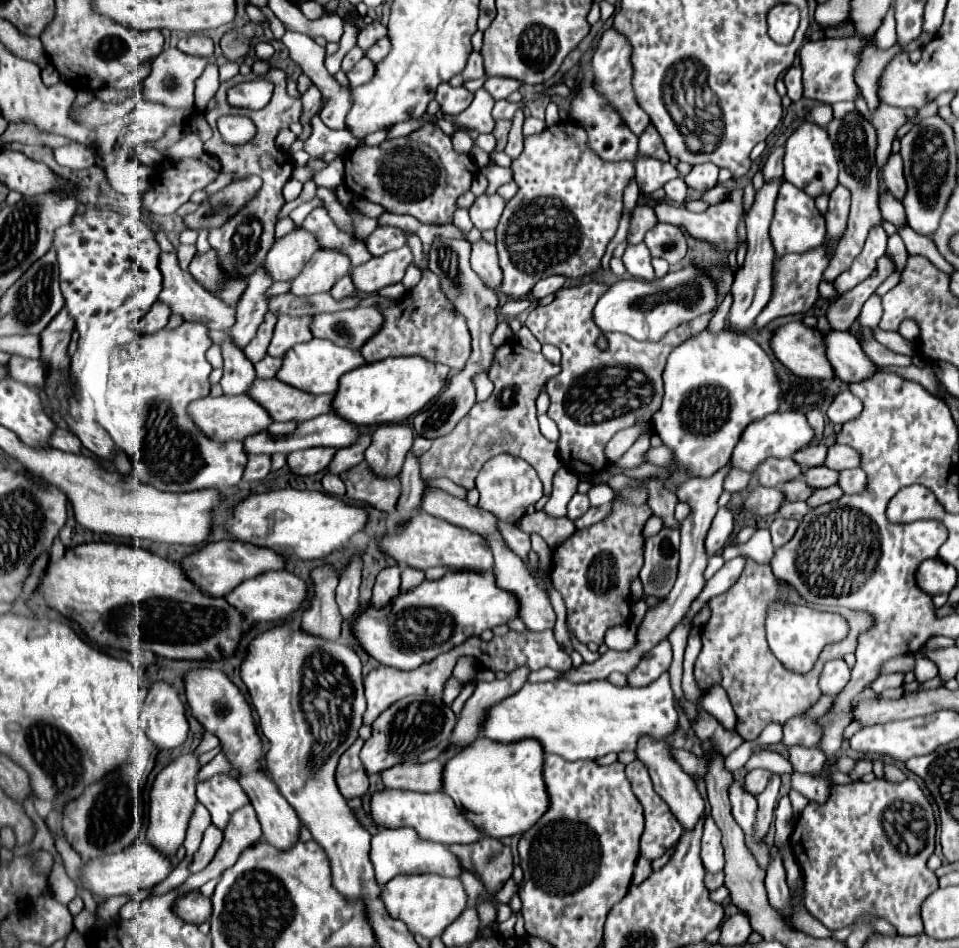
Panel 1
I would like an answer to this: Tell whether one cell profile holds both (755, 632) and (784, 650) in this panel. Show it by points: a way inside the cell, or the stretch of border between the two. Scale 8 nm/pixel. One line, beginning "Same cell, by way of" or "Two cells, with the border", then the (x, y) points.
Two cells, with the border (768, 608), (765, 626), (767, 642), (771, 652), (788, 669), (801, 673)

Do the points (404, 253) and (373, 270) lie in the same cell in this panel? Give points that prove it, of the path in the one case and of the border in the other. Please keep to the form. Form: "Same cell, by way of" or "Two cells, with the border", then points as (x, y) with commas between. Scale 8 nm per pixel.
Same cell, by way of (374, 270)

